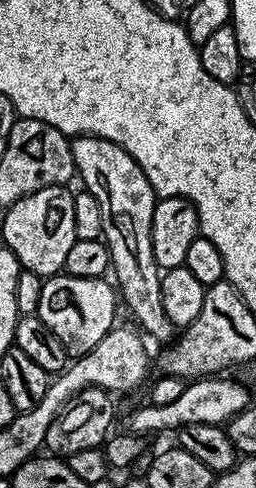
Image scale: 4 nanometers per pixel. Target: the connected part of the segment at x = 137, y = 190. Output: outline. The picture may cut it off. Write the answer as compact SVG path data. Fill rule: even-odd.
M96 135L74 136L71 152L78 182L83 182L80 184L93 193L97 205L101 205L102 238L111 250L110 270L113 275L115 271L114 282L121 292L122 304L124 301L136 319L134 322L148 336L151 334L162 345L170 344L176 338L177 328L173 321L169 321L165 305L161 305L161 268L153 257L151 236L157 196L149 185L149 177L141 173L141 165L137 165L121 145L113 145L113 141Z

